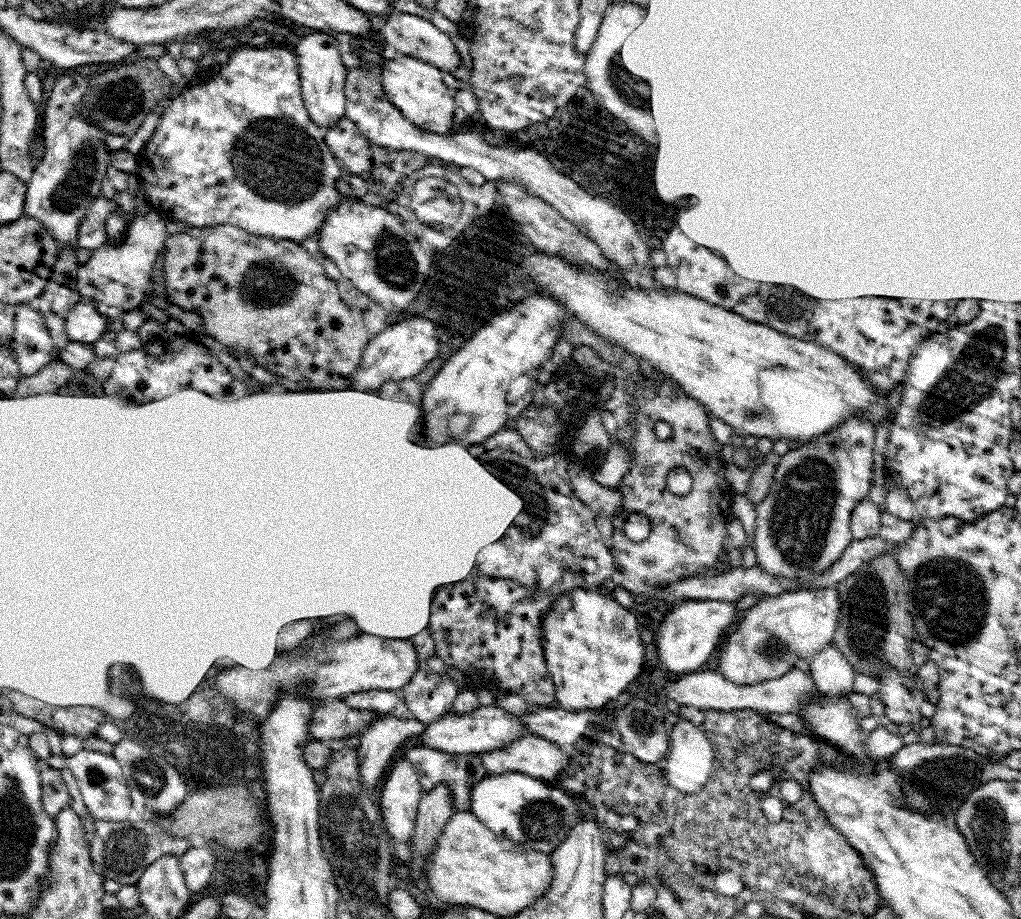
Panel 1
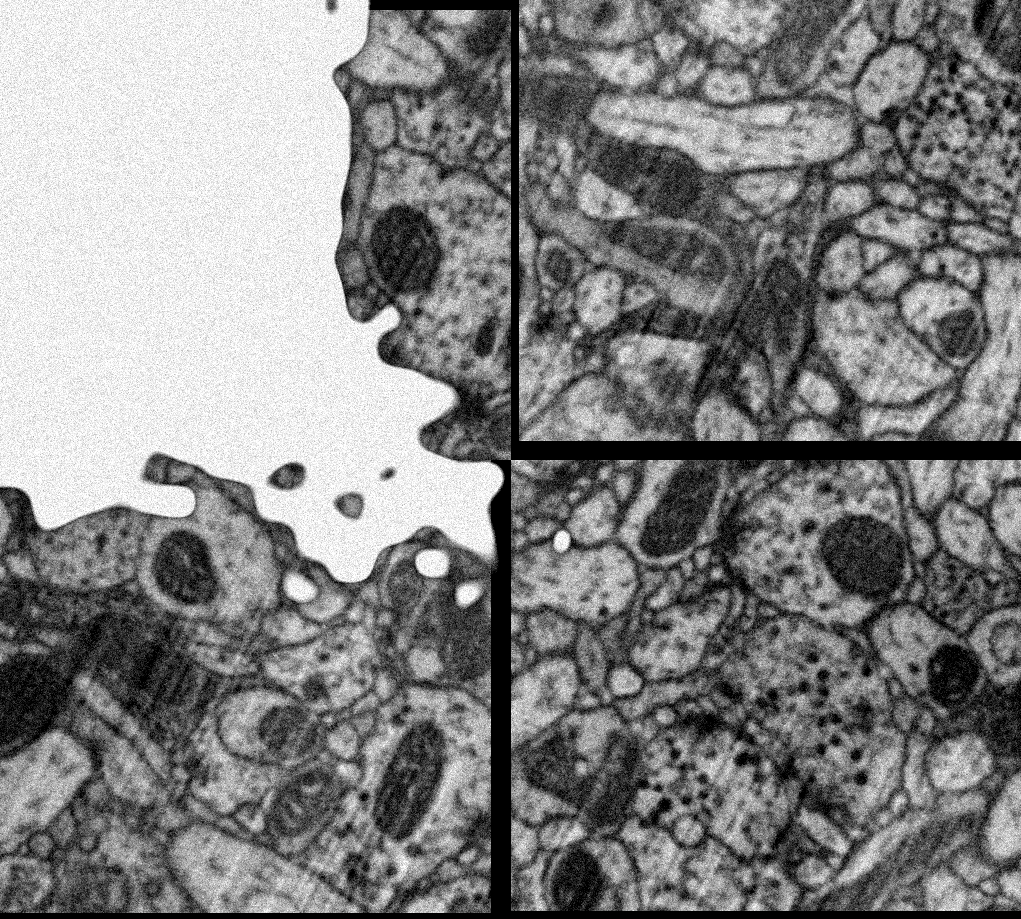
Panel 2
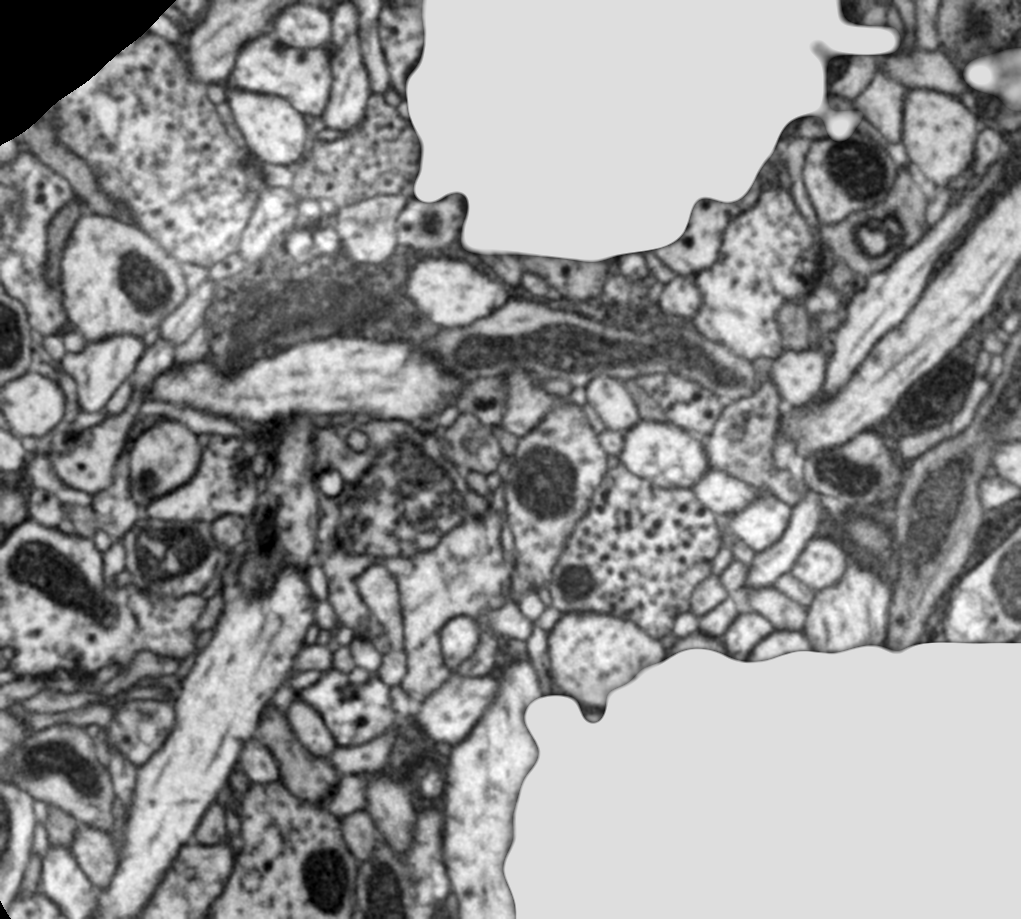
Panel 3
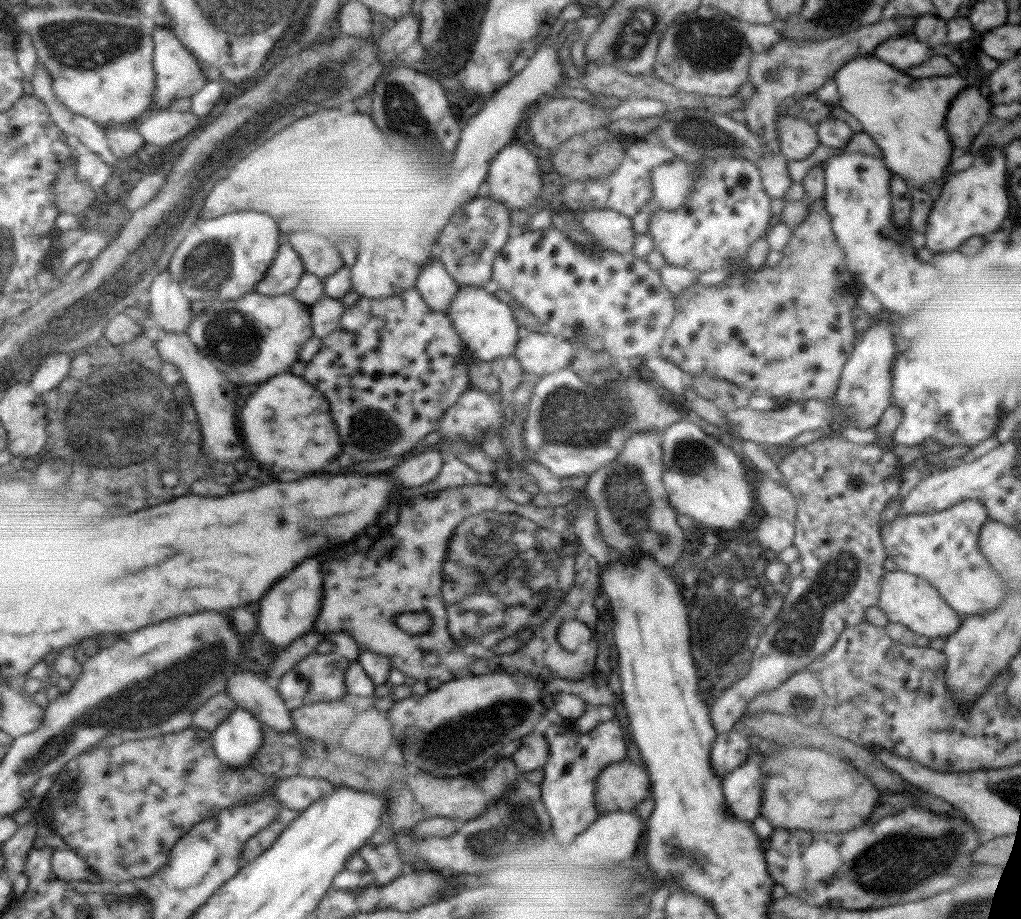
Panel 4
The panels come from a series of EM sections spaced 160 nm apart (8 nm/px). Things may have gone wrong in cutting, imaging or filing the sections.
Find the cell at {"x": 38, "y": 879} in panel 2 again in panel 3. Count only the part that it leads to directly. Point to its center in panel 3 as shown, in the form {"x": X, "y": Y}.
{"x": 469, "y": 445}

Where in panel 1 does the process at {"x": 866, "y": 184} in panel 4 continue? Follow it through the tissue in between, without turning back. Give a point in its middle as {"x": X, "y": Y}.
{"x": 118, "y": 277}

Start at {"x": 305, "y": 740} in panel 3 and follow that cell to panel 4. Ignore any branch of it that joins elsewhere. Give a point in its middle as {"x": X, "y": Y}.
{"x": 322, "y": 721}

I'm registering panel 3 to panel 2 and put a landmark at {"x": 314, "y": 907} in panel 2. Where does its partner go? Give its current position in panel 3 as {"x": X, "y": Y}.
{"x": 233, "y": 647}

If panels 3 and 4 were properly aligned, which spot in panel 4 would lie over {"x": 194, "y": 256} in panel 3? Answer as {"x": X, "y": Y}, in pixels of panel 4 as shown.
{"x": 794, "y": 706}

